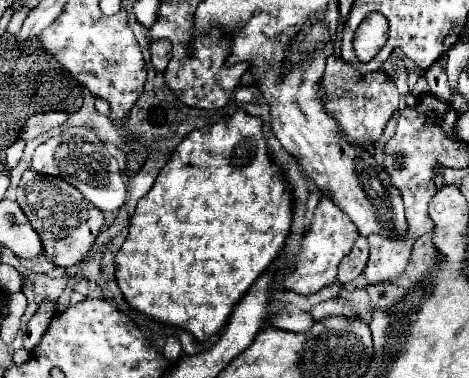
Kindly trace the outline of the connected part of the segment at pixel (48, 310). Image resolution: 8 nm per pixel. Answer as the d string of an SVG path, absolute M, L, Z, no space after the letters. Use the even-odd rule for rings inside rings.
M43 300L35 312L35 316L31 318L29 322L29 328L27 328L27 336L23 336L25 340L25 350L31 352L37 344L37 340L41 340L45 328L49 326L49 322L53 320L55 316L55 302L53 300Z

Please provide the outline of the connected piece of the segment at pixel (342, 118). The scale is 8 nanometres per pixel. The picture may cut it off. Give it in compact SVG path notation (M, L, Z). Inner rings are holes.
M339 56L327 58L321 86L327 92L325 108L339 122L341 134L345 134L345 138L357 146L371 146L383 134L383 128L393 112L397 112L401 98L395 82L385 72L377 70L369 74L359 74L351 64L339 60Z

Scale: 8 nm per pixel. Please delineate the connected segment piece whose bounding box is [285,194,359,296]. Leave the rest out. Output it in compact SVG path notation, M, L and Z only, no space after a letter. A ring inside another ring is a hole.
M321 194L315 216L311 220L311 228L301 238L299 262L293 266L293 274L285 278L285 288L297 294L315 294L321 288L337 282L337 266L351 252L355 240L359 238L357 226L341 212L325 194Z

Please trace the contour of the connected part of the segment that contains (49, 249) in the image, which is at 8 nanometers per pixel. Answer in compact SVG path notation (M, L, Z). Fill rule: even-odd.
M31 168L25 170L19 182L17 202L41 238L45 258L61 268L79 264L85 258L85 254L91 250L97 234L105 224L103 212L91 202L87 202L87 198L75 186L67 184L61 178L41 176Z

